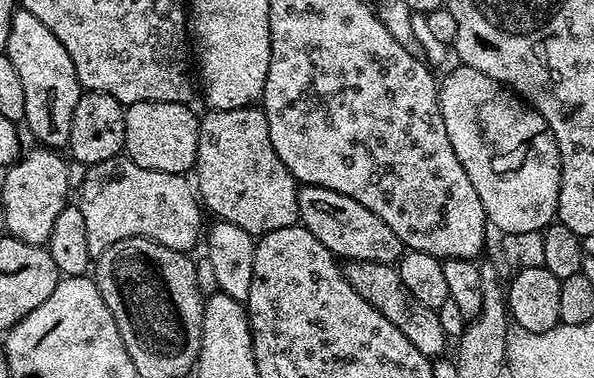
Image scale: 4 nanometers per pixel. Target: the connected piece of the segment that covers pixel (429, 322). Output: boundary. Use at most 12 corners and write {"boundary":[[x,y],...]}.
{"boundary":[[349,259],[342,274],[429,357],[450,343],[390,263]]}

